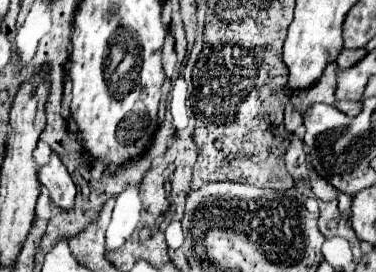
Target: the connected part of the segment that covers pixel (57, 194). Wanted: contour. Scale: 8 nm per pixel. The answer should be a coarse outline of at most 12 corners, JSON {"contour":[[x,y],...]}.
{"contour":[[55,152],[41,186],[61,210],[73,208],[75,184]]}

